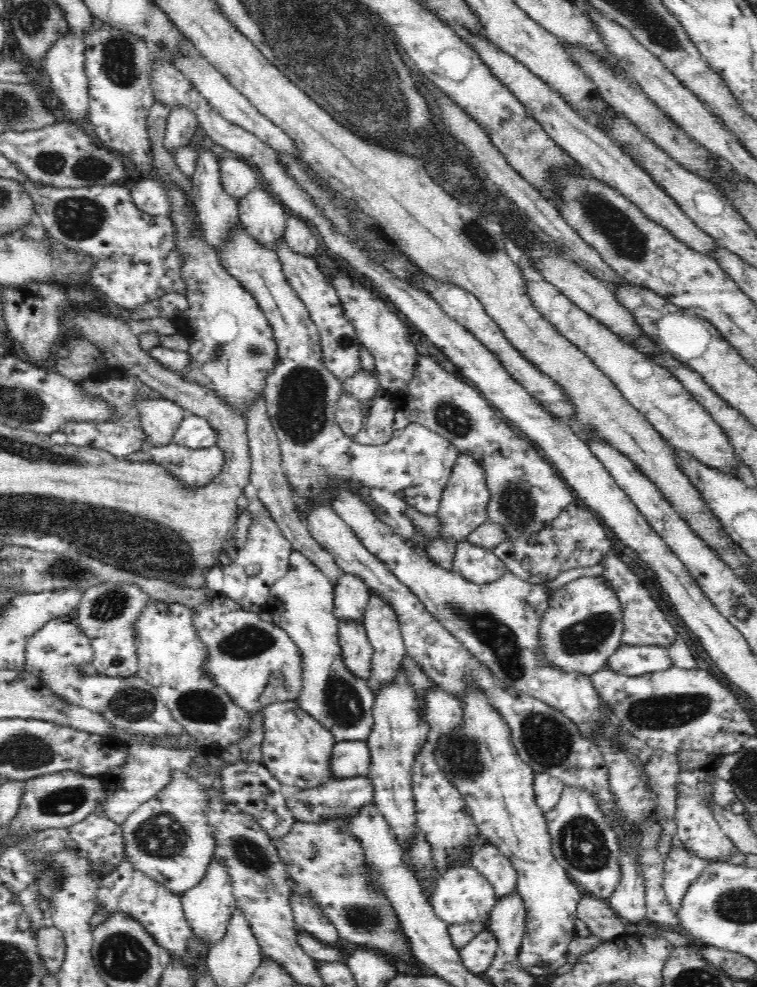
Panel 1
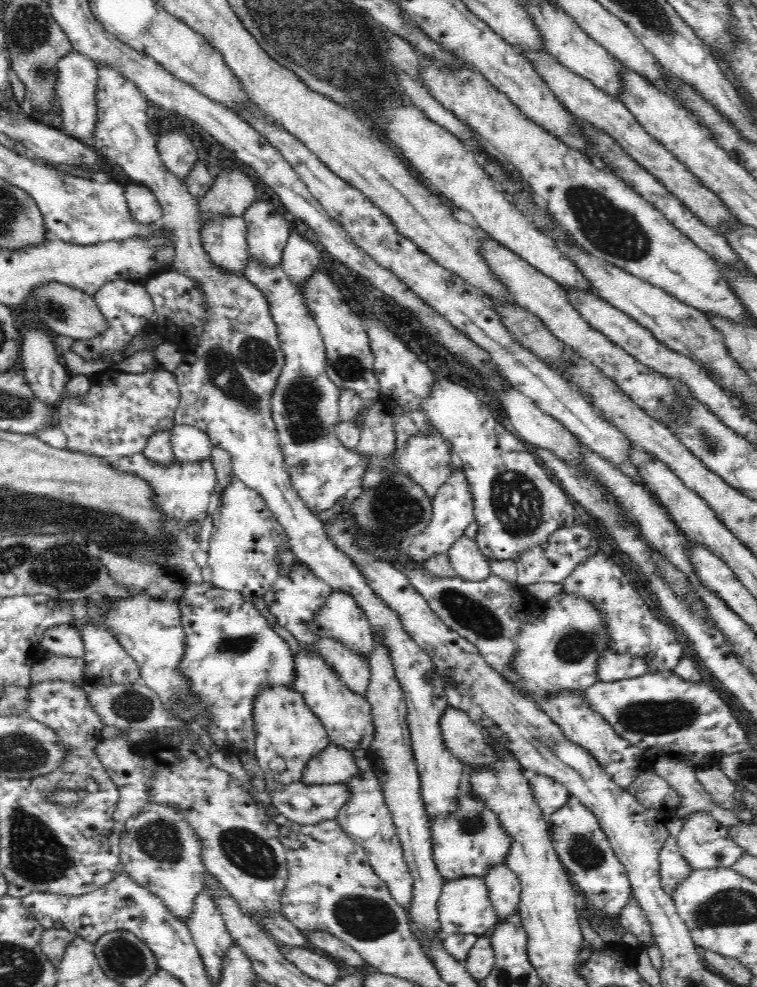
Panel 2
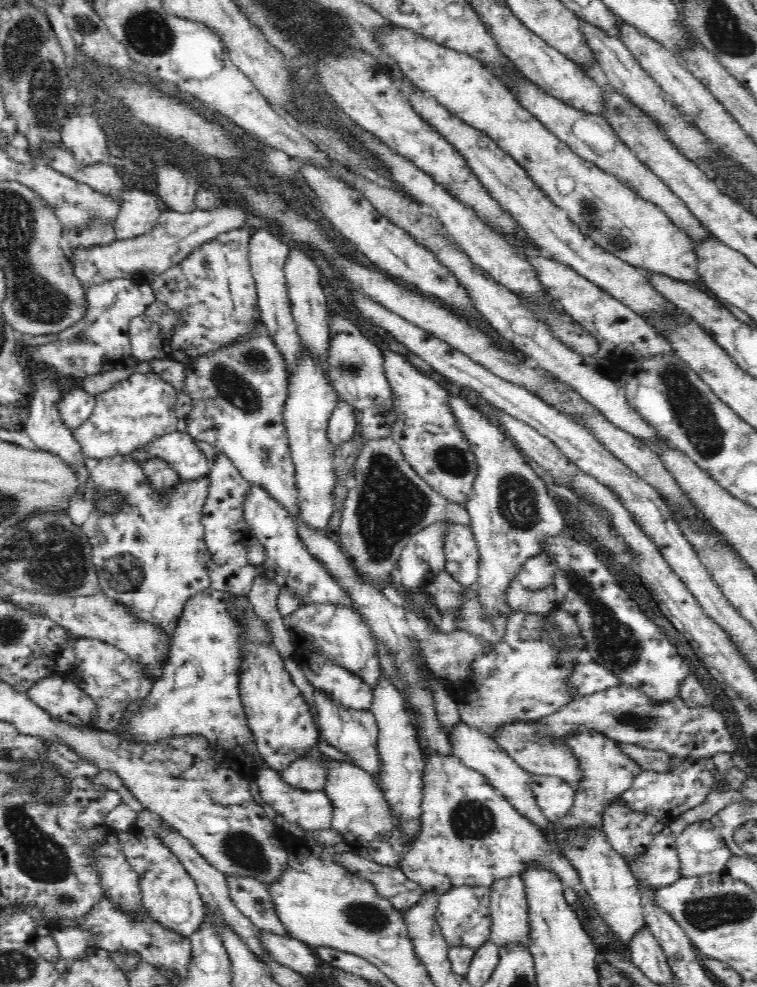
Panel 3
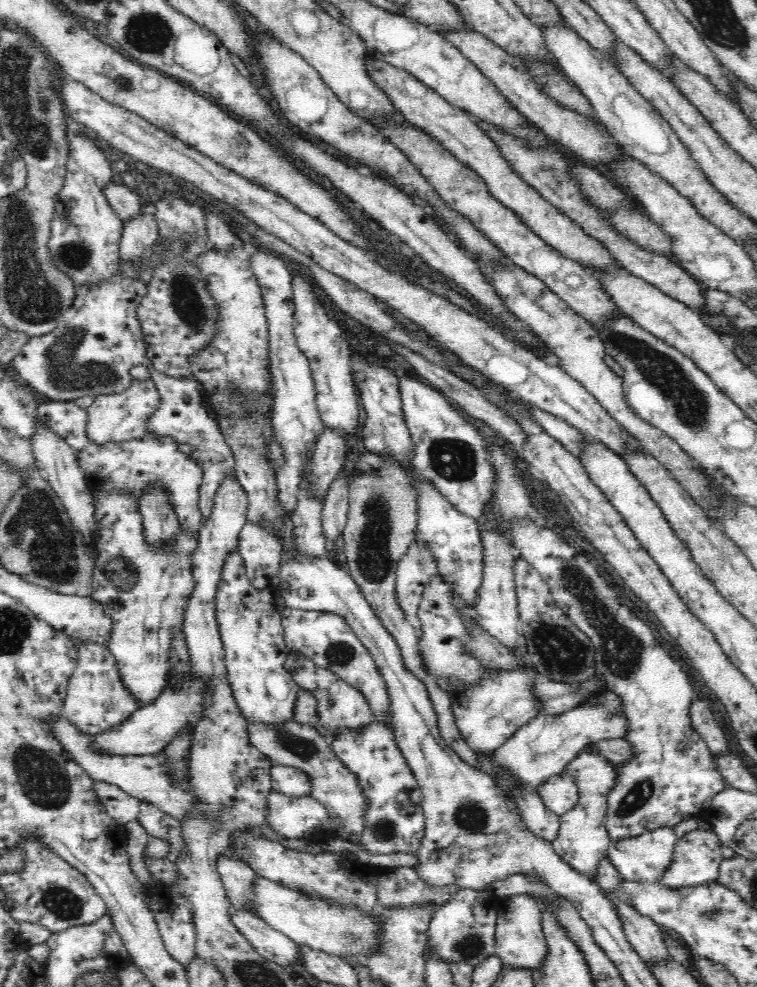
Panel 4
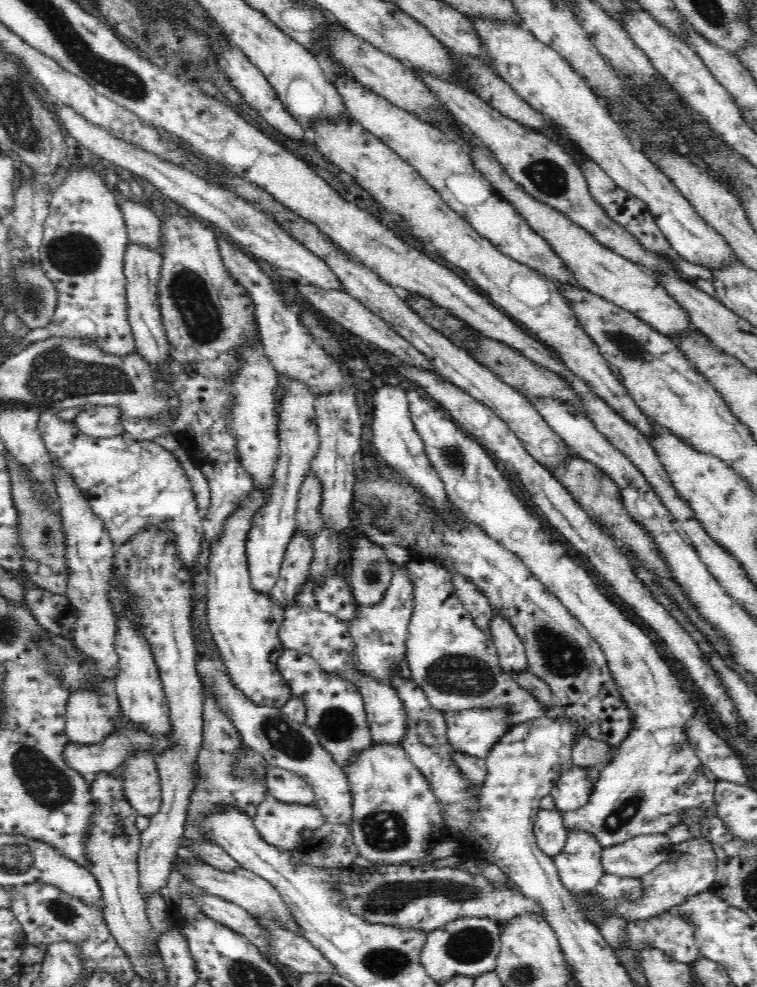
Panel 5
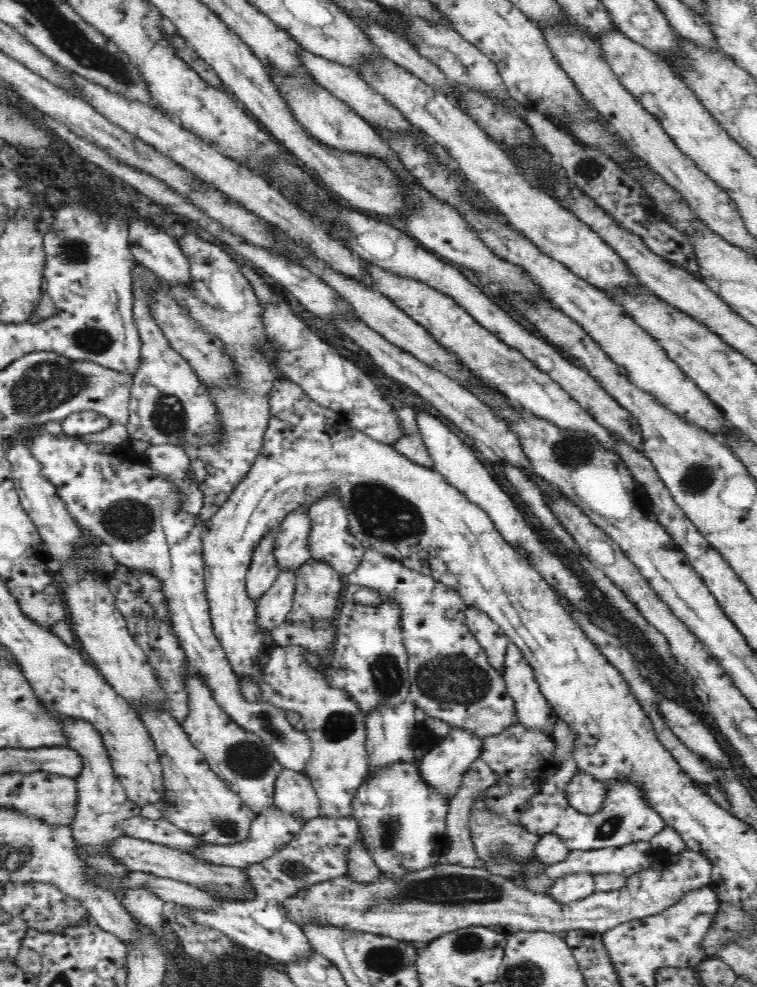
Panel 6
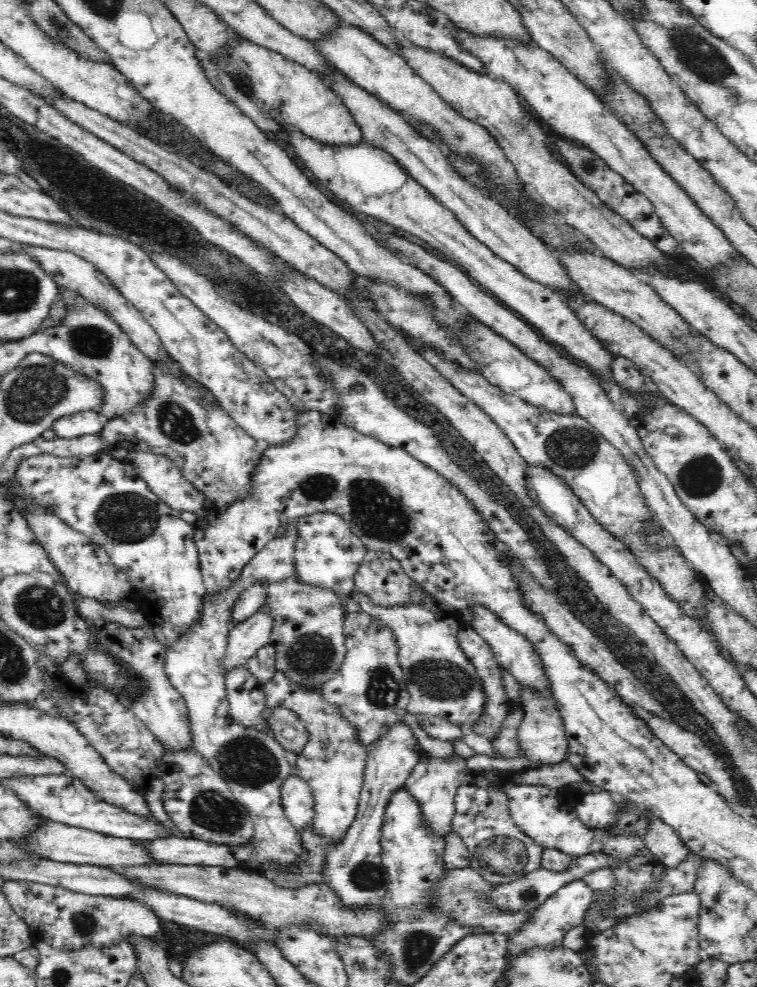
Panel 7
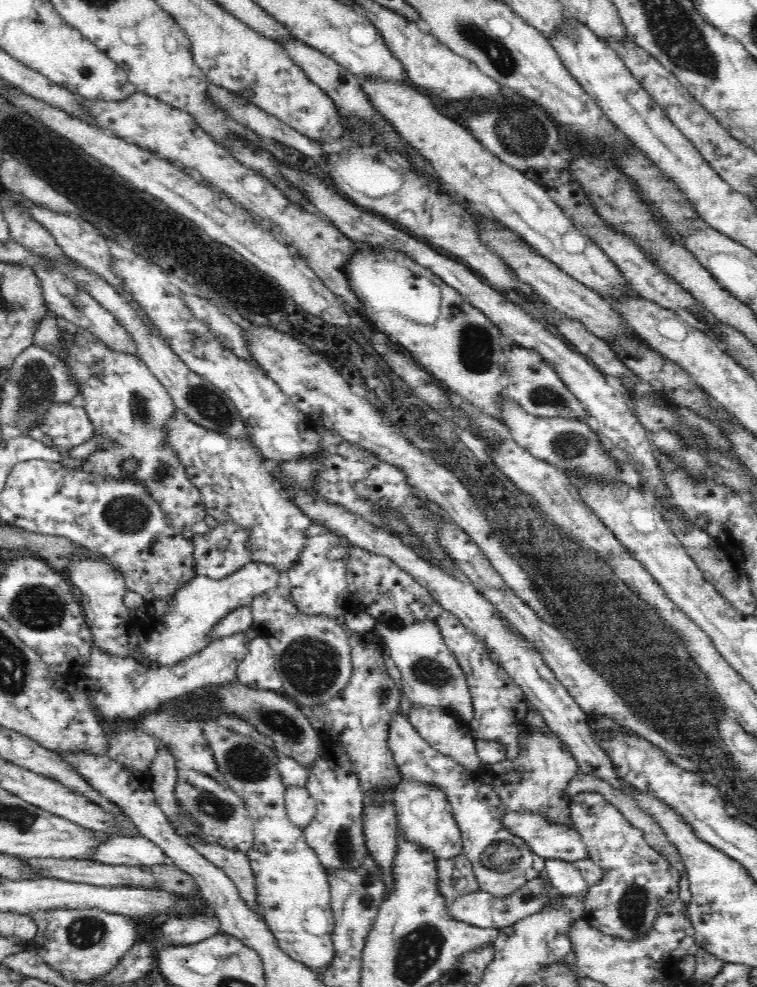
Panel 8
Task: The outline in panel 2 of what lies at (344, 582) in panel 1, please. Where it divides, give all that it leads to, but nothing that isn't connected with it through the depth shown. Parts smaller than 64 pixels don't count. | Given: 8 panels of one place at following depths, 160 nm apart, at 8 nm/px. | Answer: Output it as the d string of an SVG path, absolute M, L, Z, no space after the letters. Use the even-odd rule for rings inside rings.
M333 590L311 626L318 636L337 638L364 656L369 656L374 648L372 625L349 592Z

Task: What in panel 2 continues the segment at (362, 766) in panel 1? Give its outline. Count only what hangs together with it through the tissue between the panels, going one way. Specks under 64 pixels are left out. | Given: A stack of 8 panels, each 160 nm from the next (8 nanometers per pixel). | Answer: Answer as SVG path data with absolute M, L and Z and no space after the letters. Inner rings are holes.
M331 742L322 754L316 755L316 758L308 762L306 766L308 770L304 770L304 783L306 785L347 784L362 772L357 766L353 752Z

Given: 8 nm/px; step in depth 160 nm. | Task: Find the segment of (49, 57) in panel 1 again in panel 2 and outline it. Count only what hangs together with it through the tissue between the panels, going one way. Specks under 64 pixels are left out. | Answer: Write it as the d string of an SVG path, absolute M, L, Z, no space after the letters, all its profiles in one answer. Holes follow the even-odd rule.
M72 49L56 62L56 76L54 94L62 111L63 132L96 149L94 128L96 126L96 84L99 76L94 61Z

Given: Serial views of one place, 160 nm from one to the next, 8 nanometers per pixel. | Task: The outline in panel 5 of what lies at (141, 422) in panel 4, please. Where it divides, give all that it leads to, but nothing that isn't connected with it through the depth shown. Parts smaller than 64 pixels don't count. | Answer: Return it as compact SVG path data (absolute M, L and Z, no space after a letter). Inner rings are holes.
M86 406L74 420L82 433L94 438L110 438L126 434L122 426L124 413L120 406Z

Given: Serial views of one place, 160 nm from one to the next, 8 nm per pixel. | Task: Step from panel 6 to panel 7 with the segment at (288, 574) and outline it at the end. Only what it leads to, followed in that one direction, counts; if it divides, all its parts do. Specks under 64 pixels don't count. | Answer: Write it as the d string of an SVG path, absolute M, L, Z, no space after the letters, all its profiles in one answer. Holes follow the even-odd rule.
M267 602L252 616L229 631L223 667L236 668L246 664L263 647L271 644L273 616Z

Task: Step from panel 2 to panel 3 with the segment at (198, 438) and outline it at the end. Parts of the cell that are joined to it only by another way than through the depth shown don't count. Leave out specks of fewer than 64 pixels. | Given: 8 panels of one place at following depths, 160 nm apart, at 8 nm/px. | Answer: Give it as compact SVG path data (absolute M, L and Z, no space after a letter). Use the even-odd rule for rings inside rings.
M183 428L157 438L148 448L142 447L131 453L142 463L149 454L163 458L176 470L182 480L200 478L210 471L210 462L204 452L198 448L198 441Z

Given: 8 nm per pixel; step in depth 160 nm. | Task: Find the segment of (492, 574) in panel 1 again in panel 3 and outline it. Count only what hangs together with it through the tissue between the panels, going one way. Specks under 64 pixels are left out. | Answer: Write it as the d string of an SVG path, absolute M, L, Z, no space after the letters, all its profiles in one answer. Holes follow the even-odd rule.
M450 523L443 549L445 569L460 585L470 588L479 577L479 550L471 525Z

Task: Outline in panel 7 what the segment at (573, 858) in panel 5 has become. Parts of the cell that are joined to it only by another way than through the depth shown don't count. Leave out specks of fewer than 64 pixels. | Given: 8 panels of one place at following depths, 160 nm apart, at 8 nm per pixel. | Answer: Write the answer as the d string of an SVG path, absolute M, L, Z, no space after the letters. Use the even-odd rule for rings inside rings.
M584 879L568 882L563 888L560 888L555 894L552 894L544 903L542 903L533 914L531 921L528 921L517 933L509 936L508 952L509 958L524 952L526 948L532 946L562 946L562 938L564 934L574 928L580 926L585 921L589 906L595 901L596 893L590 889Z

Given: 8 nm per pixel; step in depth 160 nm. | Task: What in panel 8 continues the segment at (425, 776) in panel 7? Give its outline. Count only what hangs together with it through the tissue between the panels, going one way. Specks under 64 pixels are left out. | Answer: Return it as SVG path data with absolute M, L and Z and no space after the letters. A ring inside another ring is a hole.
M402 780L396 787L393 803L398 811L397 823L400 824L400 829L404 831L408 840L419 842L425 850L433 852L438 859L450 858L463 852L461 831L454 819L453 808L446 793L438 785Z

